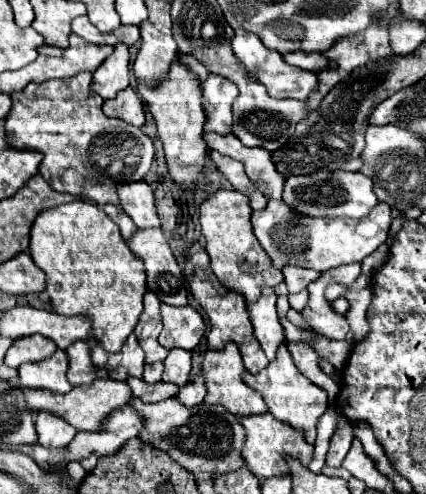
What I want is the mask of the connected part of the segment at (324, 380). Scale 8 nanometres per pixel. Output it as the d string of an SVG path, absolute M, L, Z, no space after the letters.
M287 341L287 347L289 347L289 351L291 351L291 355L293 355L293 361L295 361L295 365L299 367L299 371L301 371L305 377L309 377L315 385L319 385L321 389L325 389L325 391L329 393L329 403L333 405L333 401L335 401L335 397L337 397L337 393L339 393L339 383L333 381L329 375L325 375L325 373L319 369L319 365L317 365L319 355L317 355L309 345L305 345L305 343Z

